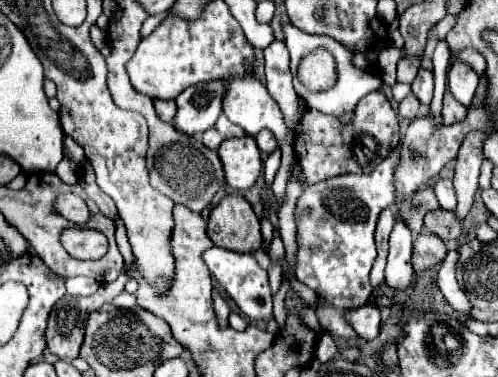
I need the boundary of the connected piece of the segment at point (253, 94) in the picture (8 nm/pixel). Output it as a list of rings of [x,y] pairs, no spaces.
[[[249,76],[247,80],[231,80],[231,82],[227,84],[227,90],[225,90],[225,96],[223,96],[221,106],[223,106],[223,114],[225,114],[233,124],[241,126],[241,128],[245,130],[245,134],[255,136],[259,130],[267,128],[267,130],[271,130],[271,132],[275,134],[277,142],[281,144],[282,161],[271,185],[279,209],[283,205],[283,197],[286,195],[285,189],[289,176],[289,162],[295,160],[293,136],[287,134],[287,128],[285,128],[285,122],[283,122],[281,110],[279,110],[279,104],[271,98],[271,94],[267,92],[267,88],[265,88],[255,76]]]

